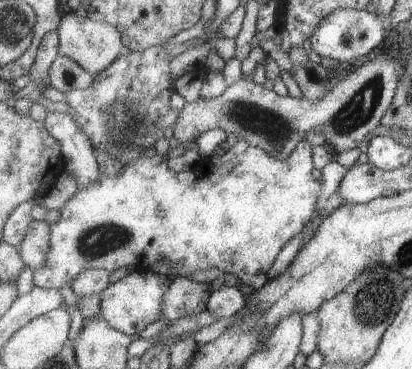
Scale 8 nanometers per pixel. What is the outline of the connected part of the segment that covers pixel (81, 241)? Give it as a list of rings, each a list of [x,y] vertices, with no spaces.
[[[307,140],[298,144],[295,152],[289,156],[287,161],[277,160],[272,157],[268,152],[265,152],[261,147],[250,145],[247,141],[238,141],[231,147],[225,154],[219,154],[219,166],[209,167],[205,172],[189,171],[188,173],[178,173],[171,170],[168,165],[168,158],[163,158],[164,154],[156,154],[149,157],[141,157],[126,164],[122,168],[122,172],[117,177],[109,177],[102,174],[102,179],[97,184],[91,185],[89,188],[78,190],[74,197],[69,200],[60,210],[59,220],[52,224],[50,251],[48,252],[48,259],[44,269],[39,269],[34,272],[33,281],[35,286],[44,289],[57,289],[61,290],[63,286],[71,286],[72,280],[81,272],[87,269],[103,269],[106,271],[115,272],[119,268],[128,268],[133,271],[137,270],[151,270],[151,264],[159,262],[160,260],[167,260],[170,262],[175,270],[175,276],[169,277],[172,282],[177,277],[191,278],[189,273],[209,268],[218,268],[221,272],[227,272],[238,278],[243,284],[259,290],[263,288],[267,281],[269,281],[269,270],[275,264],[279,252],[285,248],[285,244],[297,236],[307,222],[313,218],[313,212],[317,208],[317,200],[323,192],[323,184],[315,180],[313,170],[317,167],[314,163],[314,147],[309,144]]]

